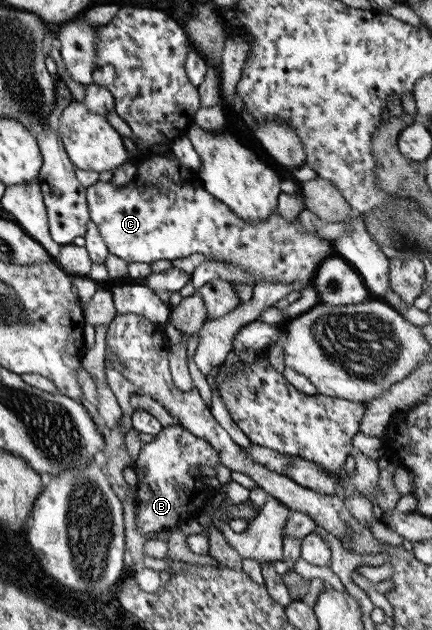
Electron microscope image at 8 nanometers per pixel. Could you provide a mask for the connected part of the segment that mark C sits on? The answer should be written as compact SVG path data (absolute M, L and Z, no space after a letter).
M171 151L168 154L151 153L134 160L136 177L122 187L112 181L98 180L87 188L87 204L90 219L98 226L109 253L130 263L170 262L193 253L202 253L208 260L230 264L245 269L258 283L295 283L313 275L327 257L336 254L334 241L304 232L300 219L293 222L284 219L276 209L269 218L251 224L236 215L225 203L203 188L199 172L184 165Z

